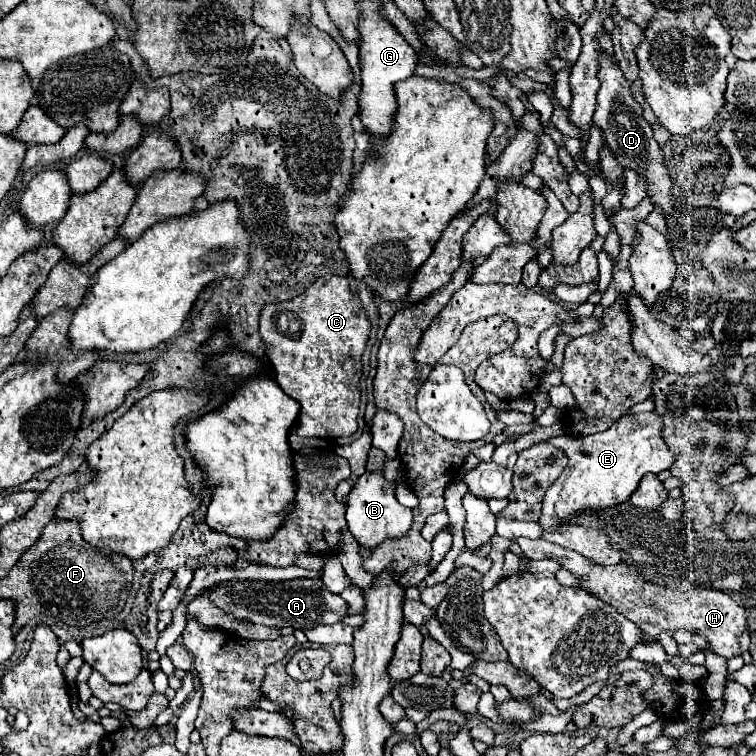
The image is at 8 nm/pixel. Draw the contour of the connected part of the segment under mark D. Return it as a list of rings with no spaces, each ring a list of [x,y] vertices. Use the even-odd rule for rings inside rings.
[[[601,51],[601,69],[597,77],[601,81],[601,87],[597,91],[597,109],[593,115],[593,123],[601,127],[607,147],[611,149],[611,153],[615,155],[623,171],[633,169],[635,173],[647,179],[647,195],[651,197],[653,207],[661,207],[665,221],[669,221],[673,217],[673,207],[675,207],[671,199],[673,195],[671,175],[669,175],[669,169],[663,165],[665,157],[661,147],[653,139],[653,129],[641,117],[641,105],[631,95],[631,83],[623,77],[623,71],[619,69],[619,65],[607,59],[603,51]]]

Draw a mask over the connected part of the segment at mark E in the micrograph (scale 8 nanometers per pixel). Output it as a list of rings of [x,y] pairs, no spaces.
[[[653,411],[627,415],[603,433],[583,439],[567,439],[567,435],[559,435],[551,437],[549,443],[561,447],[567,453],[569,463],[565,473],[557,477],[543,497],[541,517],[537,521],[543,531],[557,531],[575,515],[625,503],[639,487],[645,473],[661,473],[675,463],[675,457],[663,443],[663,423],[659,423],[659,417]]]

